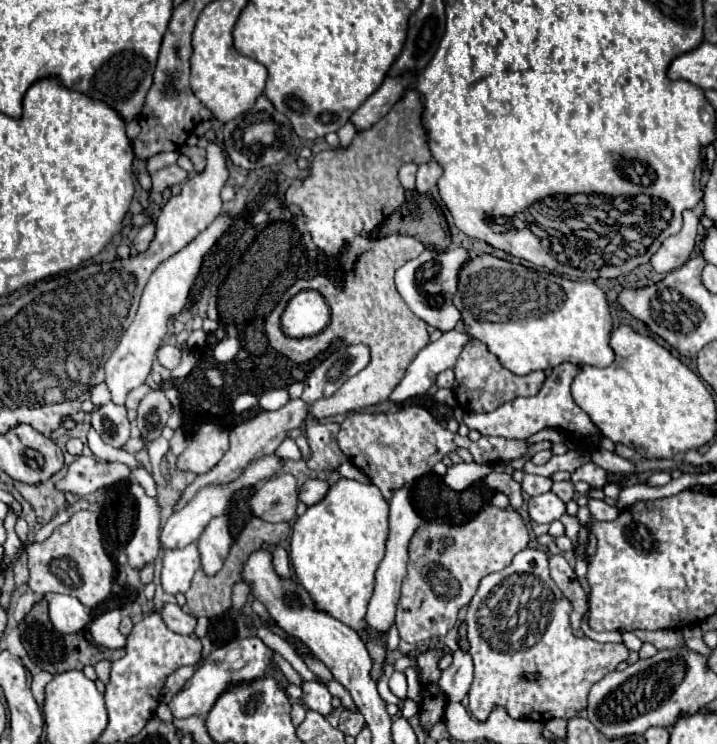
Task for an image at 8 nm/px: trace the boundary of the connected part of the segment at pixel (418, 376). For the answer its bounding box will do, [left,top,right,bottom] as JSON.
[390,330,472,404]

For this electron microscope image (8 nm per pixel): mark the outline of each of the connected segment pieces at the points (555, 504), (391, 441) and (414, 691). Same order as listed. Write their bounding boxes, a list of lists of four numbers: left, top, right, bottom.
[[528,492,566,524],[338,406,528,500],[404,670,422,704]]

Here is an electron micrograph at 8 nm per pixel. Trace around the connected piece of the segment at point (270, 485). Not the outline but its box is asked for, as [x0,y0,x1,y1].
[252,474,298,522]

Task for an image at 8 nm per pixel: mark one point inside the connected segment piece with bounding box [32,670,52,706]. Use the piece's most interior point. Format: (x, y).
(42, 678)

